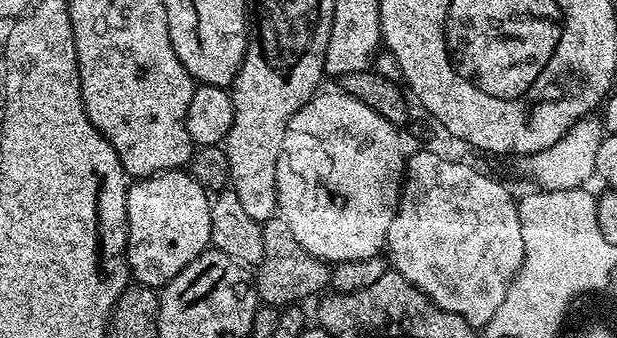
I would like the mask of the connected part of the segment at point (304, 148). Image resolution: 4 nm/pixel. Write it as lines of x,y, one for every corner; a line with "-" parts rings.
341,90
324,92
316,93
310,101
306,102
290,118
290,122
286,126
285,138
282,140
281,156
278,157
277,164
277,208
281,217
286,220
289,228
292,229
297,242
313,257
322,258
323,261
329,264
375,258
386,247
389,226
392,224
399,203
399,191
402,190
402,181
405,177
406,157
405,153
403,154
399,140
400,131
391,122
385,120
383,116
377,115
377,112
373,112
368,105
362,104
355,97
344,94

